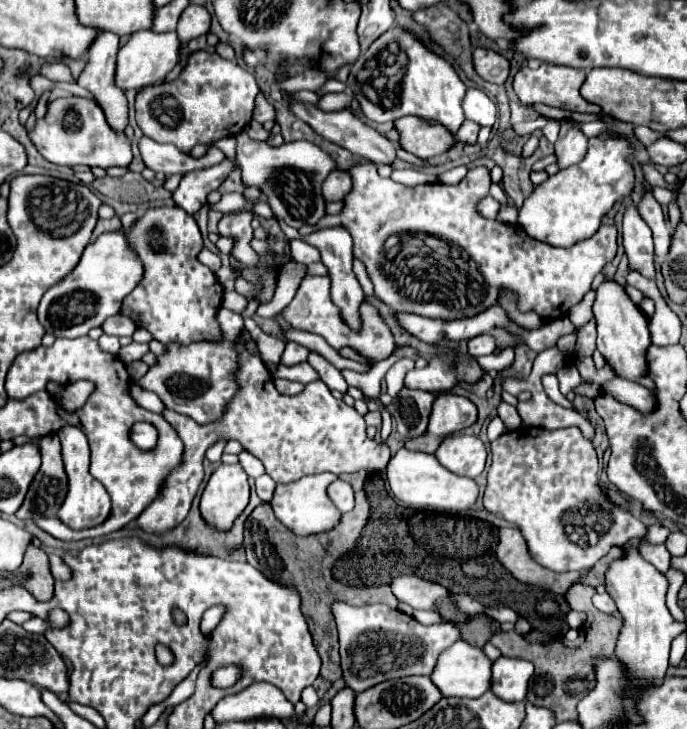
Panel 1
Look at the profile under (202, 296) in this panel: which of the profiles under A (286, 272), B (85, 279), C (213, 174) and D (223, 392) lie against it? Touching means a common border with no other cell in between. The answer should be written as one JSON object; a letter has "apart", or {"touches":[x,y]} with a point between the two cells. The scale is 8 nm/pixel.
{"A":"apart","B":{"touches":[141,262]},"C":{"touches":[181,208]},"D":{"touches":[203,340]}}

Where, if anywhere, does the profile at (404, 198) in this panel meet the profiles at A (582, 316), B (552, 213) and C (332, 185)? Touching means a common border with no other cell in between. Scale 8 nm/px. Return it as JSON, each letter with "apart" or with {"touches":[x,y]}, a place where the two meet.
{"A":{"touches":[577,303]},"B":{"touches":[551,243]},"C":{"touches":[351,183]}}

